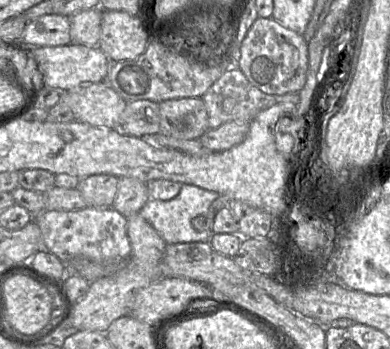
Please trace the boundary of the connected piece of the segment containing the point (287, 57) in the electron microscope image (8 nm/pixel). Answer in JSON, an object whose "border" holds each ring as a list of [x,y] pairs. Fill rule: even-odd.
{"border":[[[258,17],[241,43],[237,67],[253,86],[266,94],[298,93],[306,83],[308,42],[272,17]]]}

